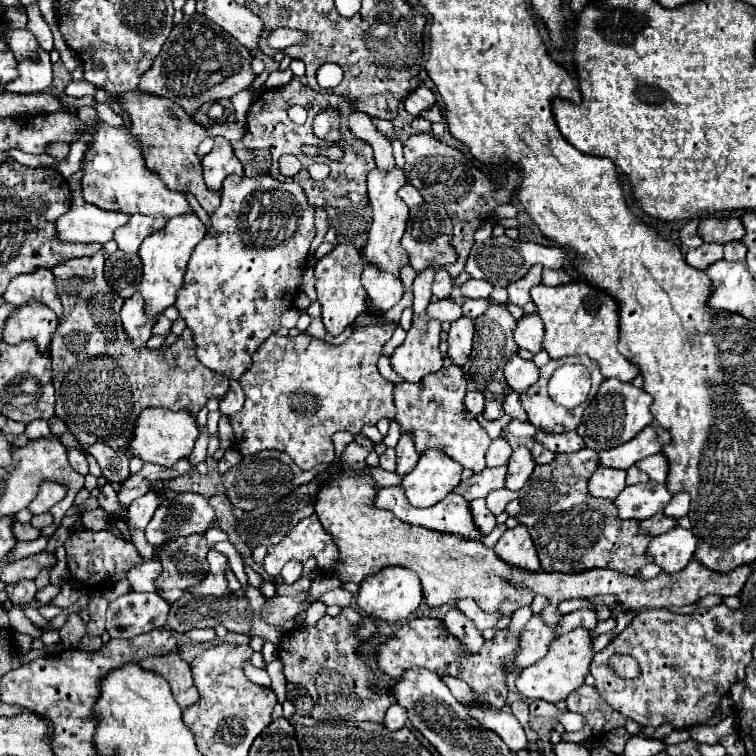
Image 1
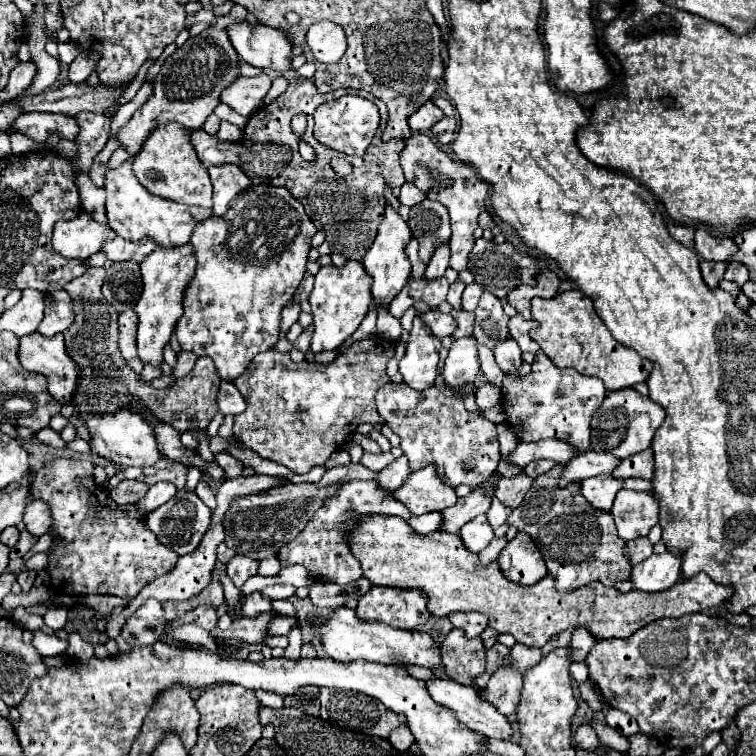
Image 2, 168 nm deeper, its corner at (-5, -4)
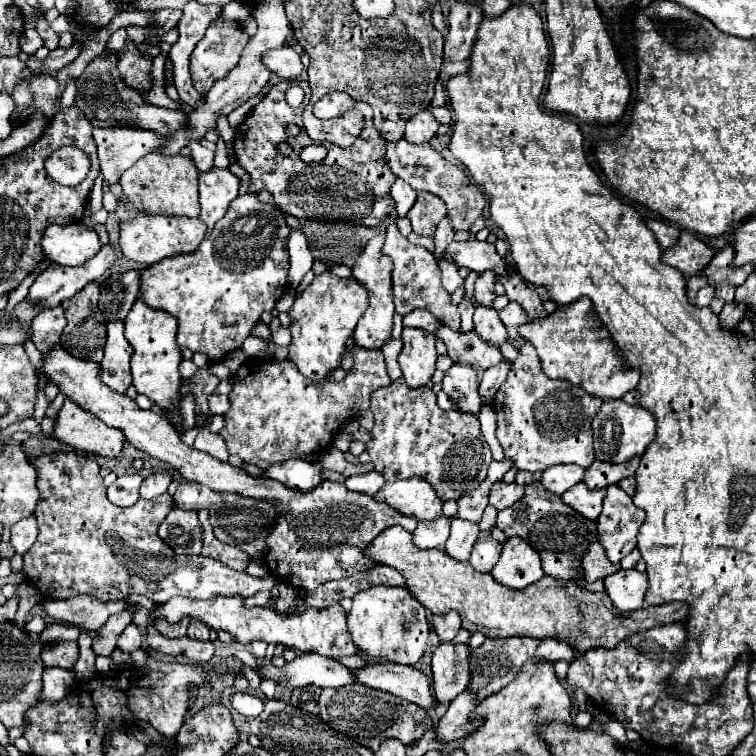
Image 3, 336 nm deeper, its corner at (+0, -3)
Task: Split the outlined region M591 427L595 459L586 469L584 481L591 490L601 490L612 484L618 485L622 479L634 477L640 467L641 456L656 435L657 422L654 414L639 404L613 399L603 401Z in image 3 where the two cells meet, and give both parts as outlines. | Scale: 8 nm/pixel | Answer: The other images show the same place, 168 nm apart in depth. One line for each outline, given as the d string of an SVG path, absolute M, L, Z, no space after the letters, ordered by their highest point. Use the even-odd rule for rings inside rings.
M613 399L603 401L591 427L595 459L620 464L635 456L643 456L648 444L656 435L657 422L654 414L639 404L628 404L624 400Z
M635 456L628 462L620 464L594 459L586 469L584 481L591 490L601 490L612 484L618 485L620 480L634 477L640 467L641 456Z

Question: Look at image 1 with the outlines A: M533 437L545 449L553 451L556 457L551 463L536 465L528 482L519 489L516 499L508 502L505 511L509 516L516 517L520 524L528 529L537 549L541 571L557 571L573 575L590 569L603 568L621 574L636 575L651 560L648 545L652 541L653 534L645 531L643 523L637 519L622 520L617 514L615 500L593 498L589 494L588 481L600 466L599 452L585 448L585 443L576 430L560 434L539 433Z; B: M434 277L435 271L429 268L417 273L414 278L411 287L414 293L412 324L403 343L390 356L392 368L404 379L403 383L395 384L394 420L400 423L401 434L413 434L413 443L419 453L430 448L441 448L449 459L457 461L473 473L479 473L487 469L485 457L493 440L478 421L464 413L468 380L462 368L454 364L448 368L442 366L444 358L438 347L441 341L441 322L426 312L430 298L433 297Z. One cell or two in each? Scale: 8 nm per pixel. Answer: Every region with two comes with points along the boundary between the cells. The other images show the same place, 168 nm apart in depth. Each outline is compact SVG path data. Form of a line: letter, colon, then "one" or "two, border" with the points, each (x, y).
A: two, border (584, 448), (570, 454), (556, 454)
B: two, border (443, 368), (431, 372), (418, 382), (404, 381)

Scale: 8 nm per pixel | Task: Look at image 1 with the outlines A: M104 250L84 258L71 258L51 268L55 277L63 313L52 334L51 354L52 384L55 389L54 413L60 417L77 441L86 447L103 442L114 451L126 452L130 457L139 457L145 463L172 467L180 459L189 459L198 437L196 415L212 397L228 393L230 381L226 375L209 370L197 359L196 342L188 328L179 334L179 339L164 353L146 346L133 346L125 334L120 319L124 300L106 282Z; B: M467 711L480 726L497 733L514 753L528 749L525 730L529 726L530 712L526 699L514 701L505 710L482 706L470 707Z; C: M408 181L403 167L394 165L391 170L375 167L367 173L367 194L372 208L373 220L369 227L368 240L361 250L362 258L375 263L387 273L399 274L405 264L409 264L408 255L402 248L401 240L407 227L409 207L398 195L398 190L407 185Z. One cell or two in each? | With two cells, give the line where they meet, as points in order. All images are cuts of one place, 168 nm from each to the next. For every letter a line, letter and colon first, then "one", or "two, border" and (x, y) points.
A: two, border (195, 416), (185, 409), (172, 411), (161, 406), (145, 408), (136, 417), (126, 451)
B: two, border (507, 707), (515, 718), (525, 729)
C: one

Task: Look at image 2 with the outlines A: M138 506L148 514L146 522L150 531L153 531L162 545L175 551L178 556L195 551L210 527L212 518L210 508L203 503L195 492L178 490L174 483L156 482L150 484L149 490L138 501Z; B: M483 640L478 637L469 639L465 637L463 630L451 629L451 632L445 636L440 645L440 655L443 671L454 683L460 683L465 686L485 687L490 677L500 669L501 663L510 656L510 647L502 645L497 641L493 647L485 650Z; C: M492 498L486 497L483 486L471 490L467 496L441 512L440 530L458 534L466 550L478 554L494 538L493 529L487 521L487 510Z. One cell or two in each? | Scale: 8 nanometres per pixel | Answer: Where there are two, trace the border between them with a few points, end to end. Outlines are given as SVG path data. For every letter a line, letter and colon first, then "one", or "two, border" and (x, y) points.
A: two, border (178, 490), (166, 502), (147, 513)
B: two, border (486, 650), (485, 670), (475, 680), (475, 684)
C: two, border (485, 514), (481, 513), (471, 518), (458, 531), (458, 534)

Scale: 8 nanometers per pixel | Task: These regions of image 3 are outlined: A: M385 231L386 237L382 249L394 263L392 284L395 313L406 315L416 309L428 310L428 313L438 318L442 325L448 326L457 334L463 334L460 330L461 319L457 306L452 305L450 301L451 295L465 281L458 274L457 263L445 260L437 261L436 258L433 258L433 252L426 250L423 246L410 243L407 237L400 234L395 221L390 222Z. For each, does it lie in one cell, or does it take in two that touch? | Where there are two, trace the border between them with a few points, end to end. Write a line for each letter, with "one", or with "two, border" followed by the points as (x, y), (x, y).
A: two, border (439, 261), (440, 283), (450, 295)

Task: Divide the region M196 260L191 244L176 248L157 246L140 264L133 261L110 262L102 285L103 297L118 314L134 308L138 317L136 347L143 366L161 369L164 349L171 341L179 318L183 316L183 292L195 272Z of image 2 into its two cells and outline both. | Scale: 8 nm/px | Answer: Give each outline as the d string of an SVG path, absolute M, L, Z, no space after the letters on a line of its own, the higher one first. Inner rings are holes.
M191 244L176 248L157 246L148 257L140 263L143 291L135 304L134 311L138 317L136 347L137 356L143 366L153 365L161 369L164 361L164 349L171 341L179 318L183 316L183 292L195 272L196 260Z
M133 261L110 262L105 268L102 293L107 303L113 305L118 314L134 308L143 291L140 264Z

